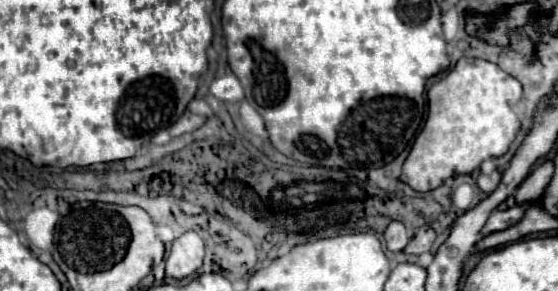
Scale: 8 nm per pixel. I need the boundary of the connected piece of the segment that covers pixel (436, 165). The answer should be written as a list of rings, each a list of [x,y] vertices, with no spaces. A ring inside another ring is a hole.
[[[461,57],[447,77],[431,85],[427,97],[427,123],[403,165],[407,185],[419,193],[441,187],[455,173],[471,173],[485,159],[505,155],[519,133],[521,121],[515,107],[523,97],[523,87],[491,61]]]

